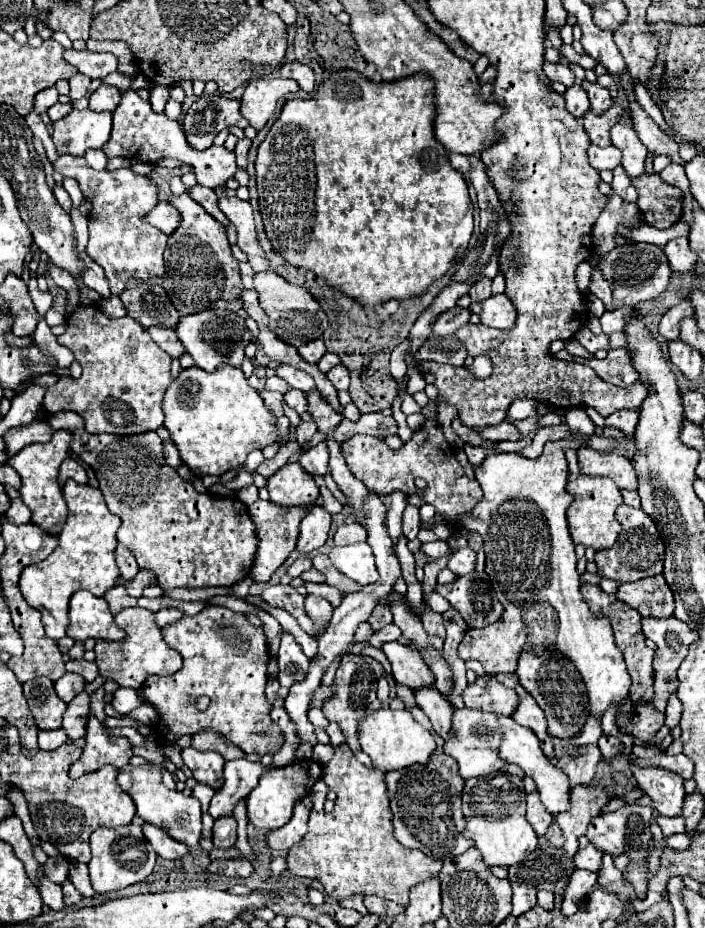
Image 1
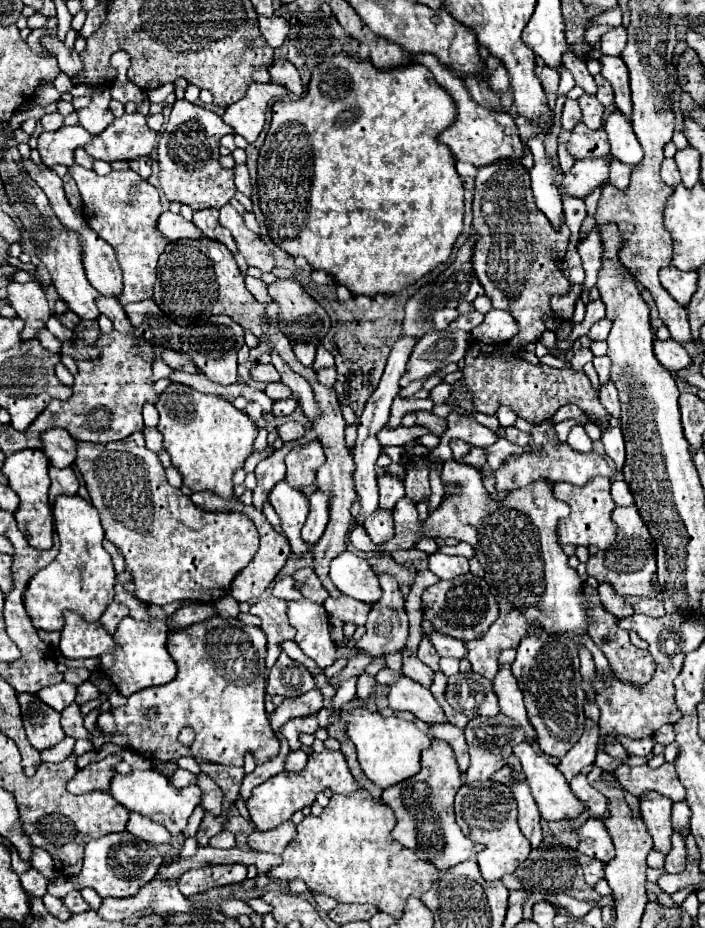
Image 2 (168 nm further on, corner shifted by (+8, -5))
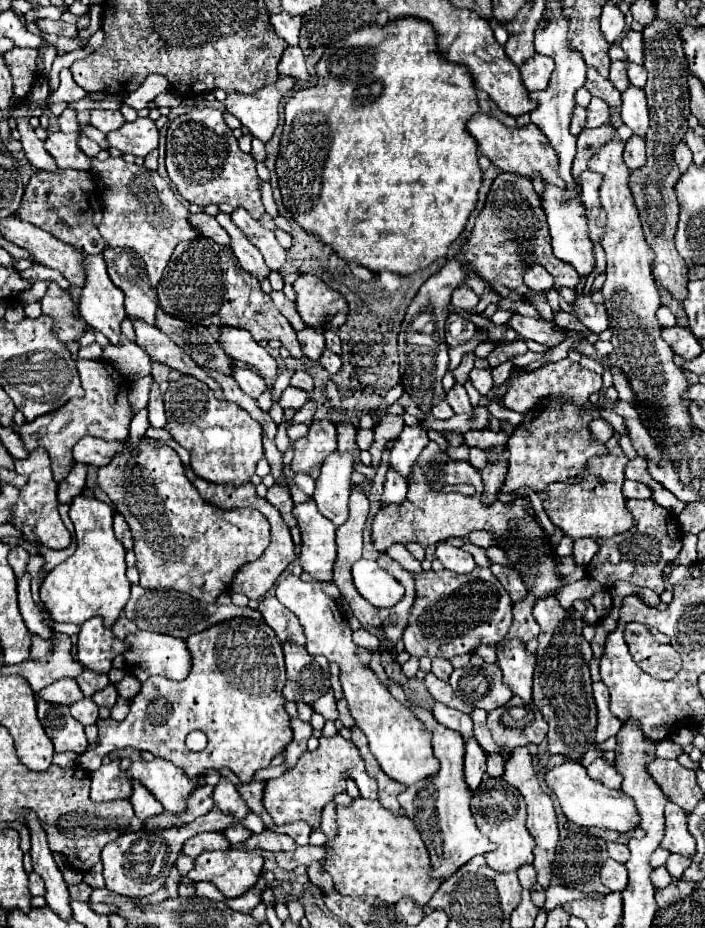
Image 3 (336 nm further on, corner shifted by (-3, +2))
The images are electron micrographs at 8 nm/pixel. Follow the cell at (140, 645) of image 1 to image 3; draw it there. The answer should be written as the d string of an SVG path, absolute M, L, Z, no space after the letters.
M137 631L137 633L127 635L125 641L129 643L129 649L123 653L127 669L129 669L127 673L137 677L141 683L145 683L153 675L161 675L161 677L175 679L175 681L181 681L189 675L191 655L189 655L183 639L163 635L163 633L153 633L153 631Z

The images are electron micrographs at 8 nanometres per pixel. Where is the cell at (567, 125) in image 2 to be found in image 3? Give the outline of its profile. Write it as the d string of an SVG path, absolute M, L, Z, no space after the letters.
M575 105L575 111L571 115L571 127L569 127L569 131L573 135L579 135L583 131L583 127L585 127L585 121L587 121L587 109L581 107L581 105Z

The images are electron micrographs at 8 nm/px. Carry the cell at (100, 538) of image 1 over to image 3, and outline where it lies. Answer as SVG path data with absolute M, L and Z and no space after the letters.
M79 495L71 501L69 517L77 533L77 549L61 565L45 575L39 595L57 623L77 623L101 615L111 627L123 611L129 597L129 581L125 577L125 549L113 535L113 509L97 497Z

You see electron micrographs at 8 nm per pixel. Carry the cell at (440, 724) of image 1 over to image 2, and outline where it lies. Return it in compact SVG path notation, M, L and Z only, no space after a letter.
M446 722L446 724L434 724L434 726L430 726L430 734L434 738L440 738L440 740L444 740L444 742L450 744L450 748L456 754L460 772L464 774L468 770L468 744L466 744L464 732L460 728L456 728L454 724Z

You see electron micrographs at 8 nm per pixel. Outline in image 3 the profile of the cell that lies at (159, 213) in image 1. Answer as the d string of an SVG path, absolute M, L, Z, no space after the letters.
M189 213L189 223L199 231L199 235L203 237L209 237L213 239L215 243L221 243L221 245L227 245L229 247L229 235L227 231L215 221L215 217L209 217L209 215L203 215L203 213Z

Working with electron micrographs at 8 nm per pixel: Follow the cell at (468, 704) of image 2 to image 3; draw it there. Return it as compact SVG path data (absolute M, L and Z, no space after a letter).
M483 663L481 667L465 665L455 669L449 677L449 685L461 701L485 709L487 713L505 705L513 697L511 689L503 683L497 663Z

